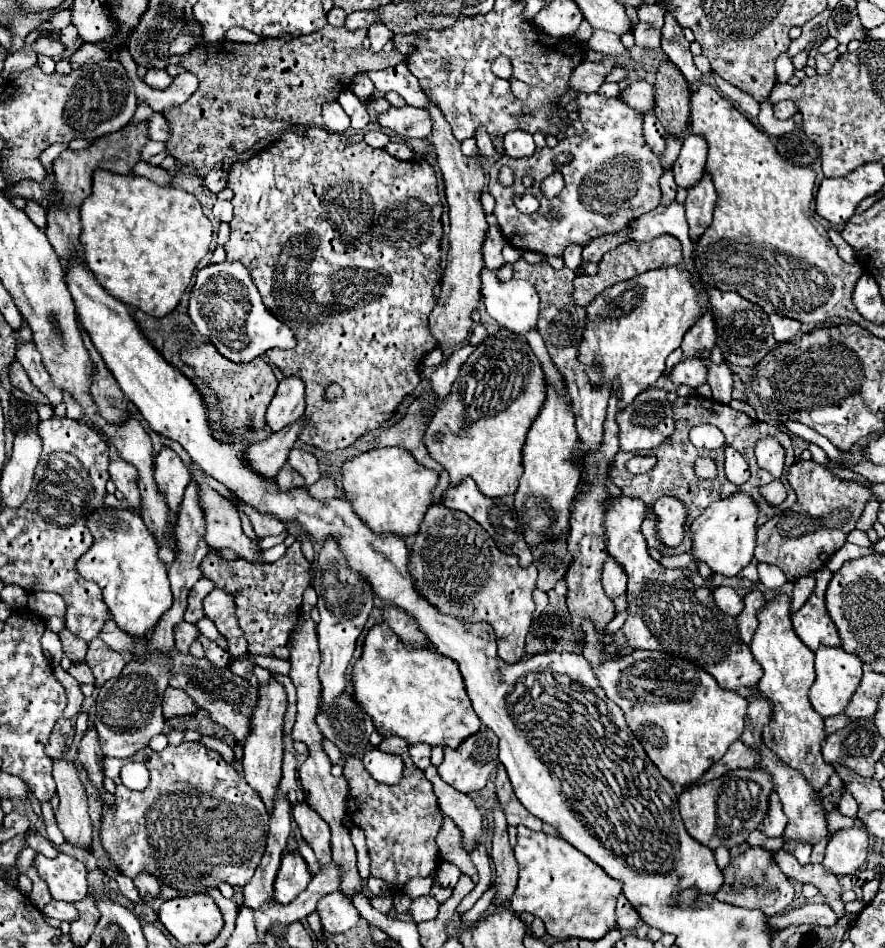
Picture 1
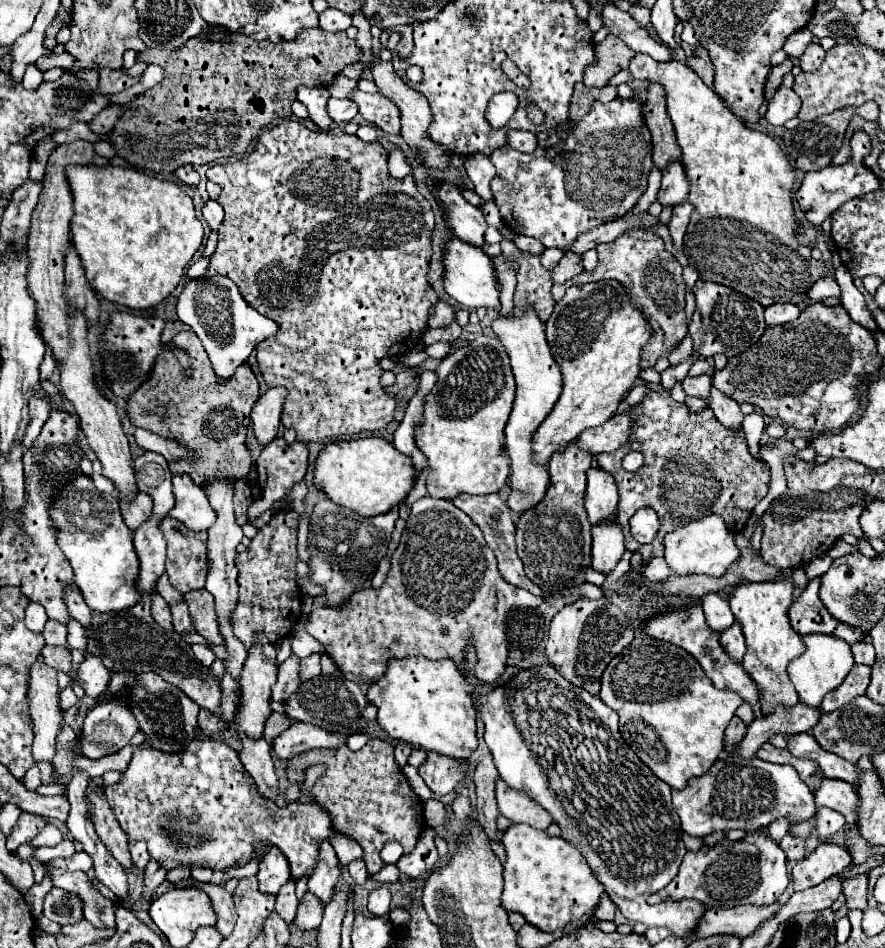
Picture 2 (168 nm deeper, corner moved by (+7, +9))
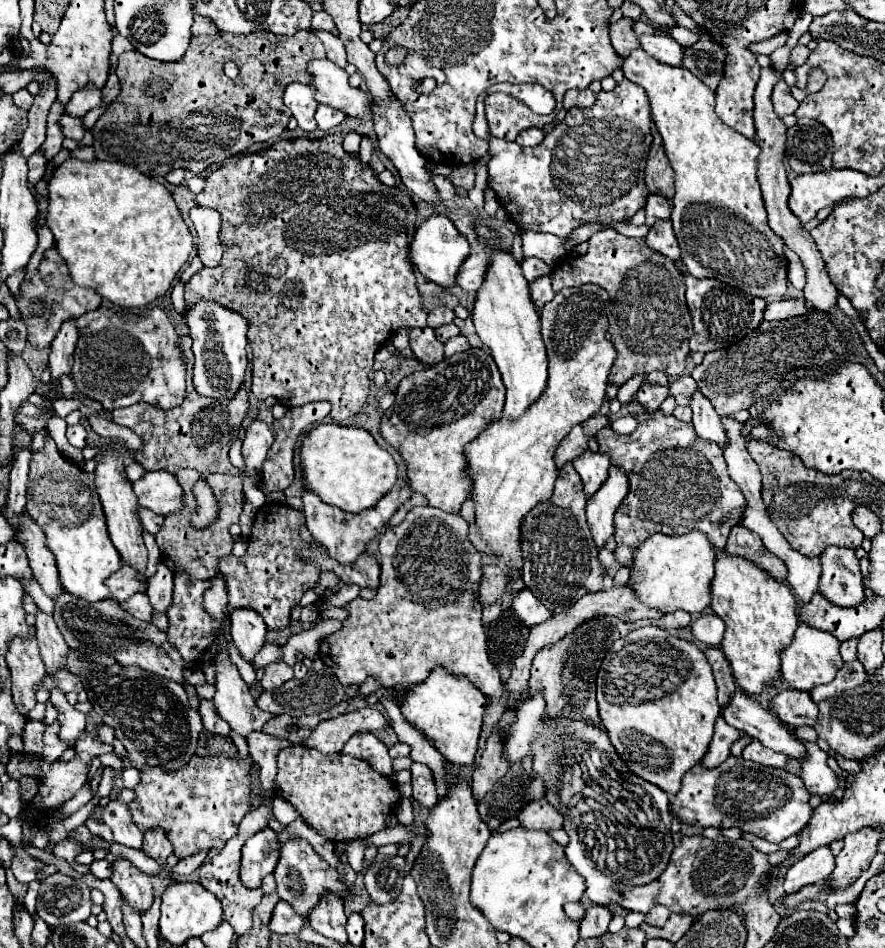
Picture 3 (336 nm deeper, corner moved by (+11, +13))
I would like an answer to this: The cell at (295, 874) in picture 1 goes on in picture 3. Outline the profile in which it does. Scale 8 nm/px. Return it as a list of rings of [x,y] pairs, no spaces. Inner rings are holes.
[[[262,829],[252,835],[242,845],[242,859],[240,859],[240,879],[242,885],[256,889],[260,887],[262,879],[274,871],[278,863],[280,841],[272,829]]]

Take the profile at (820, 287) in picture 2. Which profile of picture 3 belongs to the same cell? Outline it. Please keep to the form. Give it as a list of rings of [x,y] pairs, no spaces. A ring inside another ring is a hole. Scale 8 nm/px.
[[[786,249],[784,257],[786,257],[786,261],[788,261],[788,281],[790,281],[796,289],[802,289],[802,287],[804,287],[804,269],[802,269],[802,263],[800,263],[798,255],[792,253],[790,249]]]

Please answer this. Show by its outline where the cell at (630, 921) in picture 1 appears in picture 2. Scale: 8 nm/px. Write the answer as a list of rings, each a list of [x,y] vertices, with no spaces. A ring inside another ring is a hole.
[[[604,893],[600,903],[598,903],[598,907],[594,909],[594,917],[596,919],[604,919],[604,921],[612,921],[616,911],[618,911],[618,907],[614,903],[610,903],[610,897],[606,897],[606,893]]]

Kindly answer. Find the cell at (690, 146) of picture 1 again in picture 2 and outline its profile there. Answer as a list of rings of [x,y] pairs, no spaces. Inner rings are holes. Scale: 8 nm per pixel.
[[[682,159],[670,161],[662,171],[662,187],[658,191],[658,201],[662,205],[678,205],[688,197],[690,181],[686,181],[686,169],[682,169]]]

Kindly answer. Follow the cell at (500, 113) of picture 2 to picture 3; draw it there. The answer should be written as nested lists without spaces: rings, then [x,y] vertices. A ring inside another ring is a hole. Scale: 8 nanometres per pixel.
[[[624,79],[610,93],[600,91],[592,107],[568,109],[562,123],[558,123],[550,133],[546,133],[544,141],[536,147],[522,147],[518,143],[500,141],[490,135],[485,117],[484,99],[488,93],[498,91],[520,99],[534,113],[540,113],[540,115],[550,115],[556,103],[554,103],[552,93],[538,83],[498,83],[482,91],[476,103],[472,129],[478,137],[484,137],[488,141],[490,153],[492,153],[492,159],[488,163],[488,171],[490,171],[488,185],[498,193],[502,207],[522,231],[530,229],[530,231],[540,231],[540,233],[552,233],[556,237],[568,237],[576,227],[584,223],[610,225],[614,221],[628,221],[638,209],[646,205],[648,189],[644,183],[644,165],[646,165],[648,151],[652,145],[652,131],[650,131],[652,119],[650,119],[648,97],[646,97],[646,91],[642,91],[642,87]]]

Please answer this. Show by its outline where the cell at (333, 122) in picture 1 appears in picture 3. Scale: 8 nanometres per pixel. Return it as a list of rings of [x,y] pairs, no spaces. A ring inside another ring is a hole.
[[[290,83],[284,91],[284,105],[292,111],[292,117],[298,121],[298,127],[302,131],[316,129],[314,111],[318,103],[314,101],[314,89],[310,89],[310,85]]]

